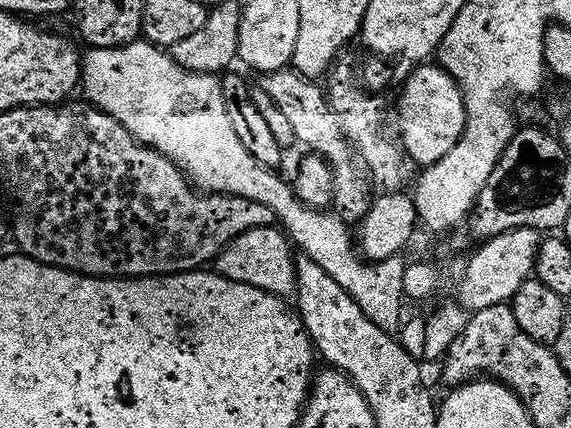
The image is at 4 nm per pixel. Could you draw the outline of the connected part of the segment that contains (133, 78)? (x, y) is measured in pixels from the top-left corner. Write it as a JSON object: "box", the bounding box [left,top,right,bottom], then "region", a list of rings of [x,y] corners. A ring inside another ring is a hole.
{"box":[81,42,347,258],"region":[[[135,42],[123,48],[90,48],[84,56],[81,87],[84,92],[86,88],[90,95],[87,96],[89,103],[116,118],[116,122],[120,122],[124,130],[131,132],[139,144],[154,148],[167,156],[201,191],[268,202],[275,217],[281,223],[282,220],[286,223],[287,230],[294,235],[295,242],[302,247],[301,251],[308,258],[326,256],[326,248],[334,248],[334,232],[342,232],[347,221],[337,214],[310,208],[302,203],[289,179],[281,180],[277,171],[256,162],[256,158],[252,158],[252,154],[244,150],[244,142],[240,142],[240,137],[236,135],[236,129],[224,110],[222,82],[218,76],[205,76],[184,70],[169,51],[149,42]]]}

